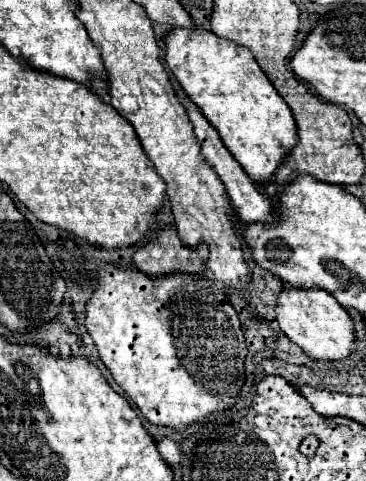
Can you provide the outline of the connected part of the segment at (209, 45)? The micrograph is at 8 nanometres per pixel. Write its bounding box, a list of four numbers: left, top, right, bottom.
[164,24,298,184]

